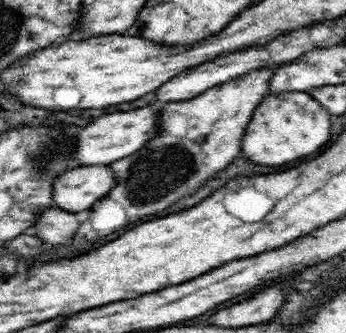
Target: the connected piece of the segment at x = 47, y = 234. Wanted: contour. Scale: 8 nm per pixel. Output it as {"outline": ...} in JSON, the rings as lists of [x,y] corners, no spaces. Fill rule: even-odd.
{"outline":[[[49,206],[41,210],[41,218],[37,220],[37,226],[39,226],[39,238],[51,244],[63,244],[65,240],[77,234],[81,224],[77,222],[75,214]]]}

